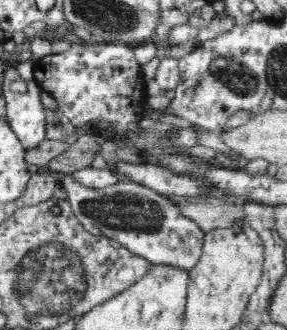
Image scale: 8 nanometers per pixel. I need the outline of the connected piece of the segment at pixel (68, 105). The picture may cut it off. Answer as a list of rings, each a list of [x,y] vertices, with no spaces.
[[[118,43],[72,45],[63,54],[43,56],[33,62],[34,79],[43,91],[58,102],[59,112],[77,128],[95,122],[95,131],[112,128],[114,140],[133,132],[143,116],[148,93],[142,66],[134,56],[133,46]]]

